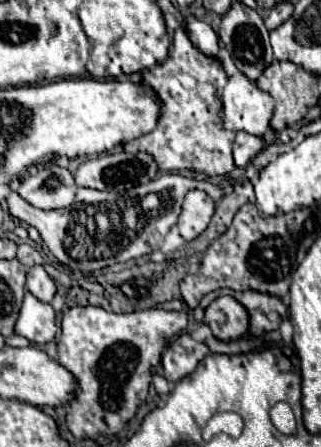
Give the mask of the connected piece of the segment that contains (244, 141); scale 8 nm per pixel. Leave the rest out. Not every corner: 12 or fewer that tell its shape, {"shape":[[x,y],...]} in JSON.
{"shape":[[238,132],[233,160],[246,166],[266,146],[262,136]]}

